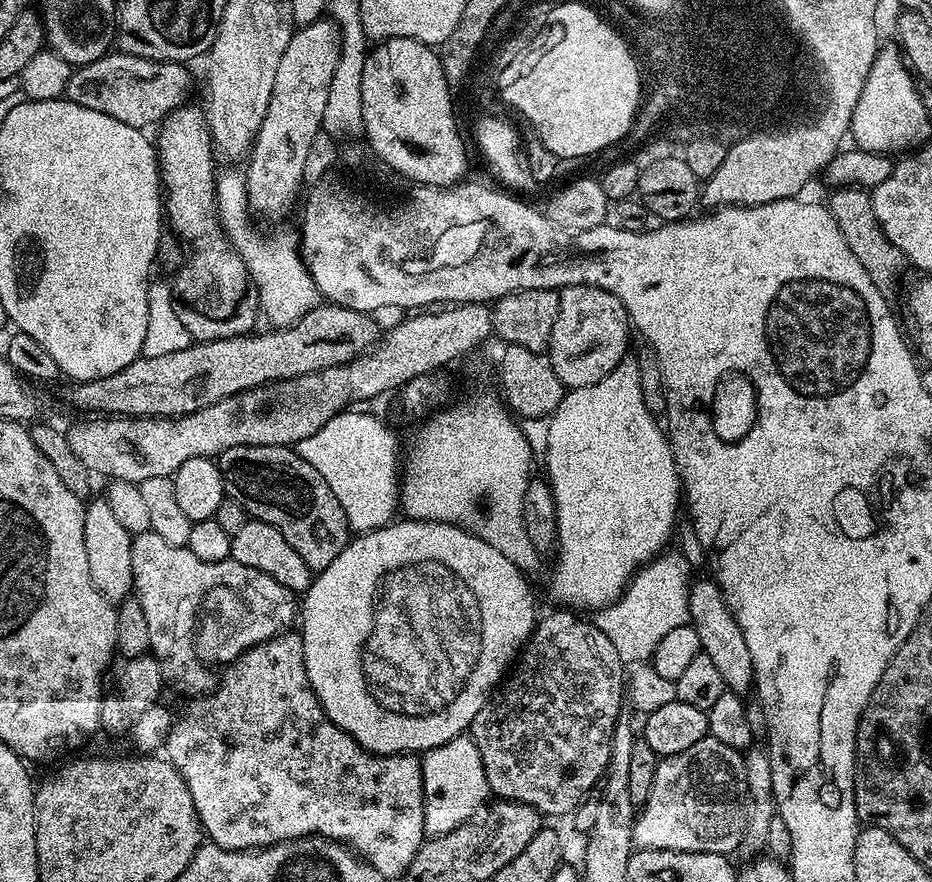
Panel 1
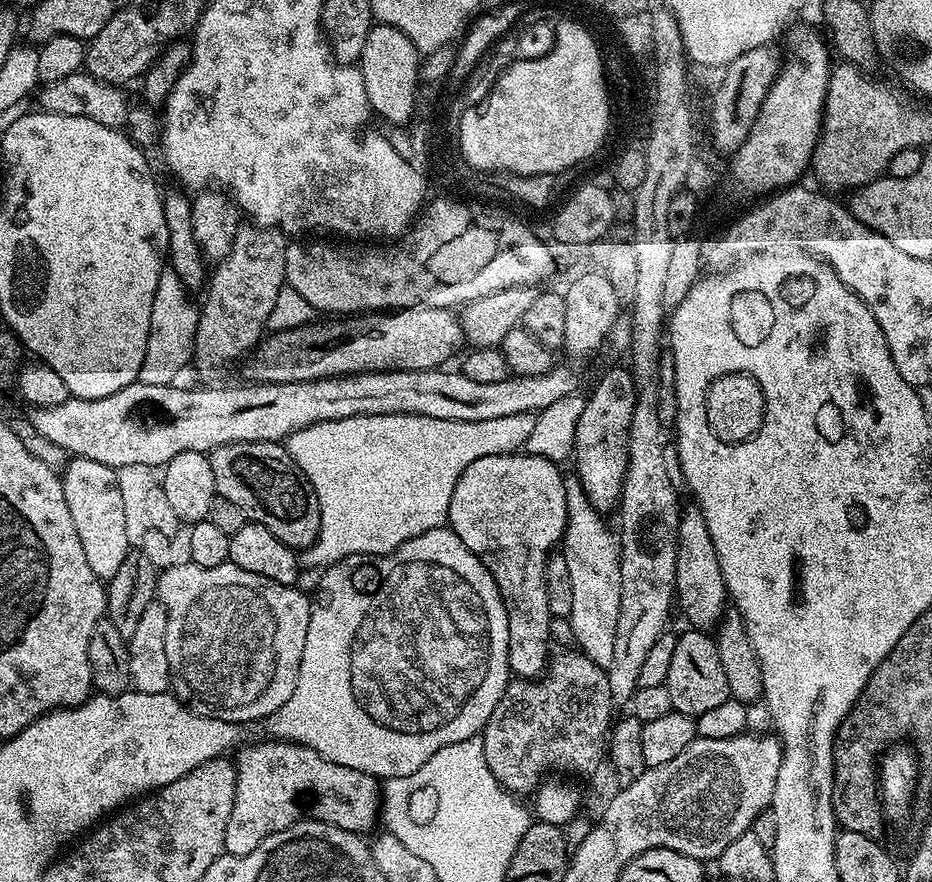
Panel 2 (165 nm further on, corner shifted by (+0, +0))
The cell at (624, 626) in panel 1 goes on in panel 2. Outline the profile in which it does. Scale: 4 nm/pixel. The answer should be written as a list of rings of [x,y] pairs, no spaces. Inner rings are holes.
[[[565,479],[568,525],[564,531],[562,553],[570,572],[574,604],[567,616],[566,624],[572,627],[575,647],[592,662],[608,669],[614,659],[614,630],[618,626],[620,609],[620,570],[608,568],[608,532],[604,529],[605,520],[589,503],[579,479]]]

